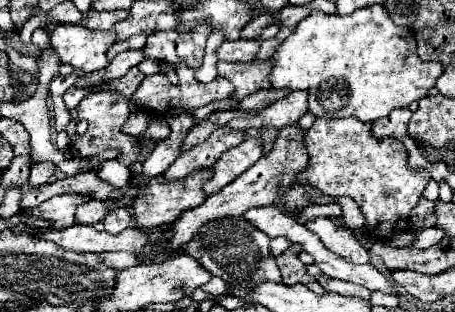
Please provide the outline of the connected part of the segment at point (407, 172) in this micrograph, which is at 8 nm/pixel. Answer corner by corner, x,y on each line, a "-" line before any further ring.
343,117
343,119
331,119
329,129
323,129
323,133
307,131
307,147
311,153
311,165
307,169
307,183
325,195
333,195
333,197
349,195
361,207
367,219
367,233
375,237
377,241
389,241
391,237
407,229
409,211
421,199
421,193
431,177
421,167
409,166
407,163
409,153
401,141
393,137
377,139
373,137
371,127
373,123
361,123
355,117

